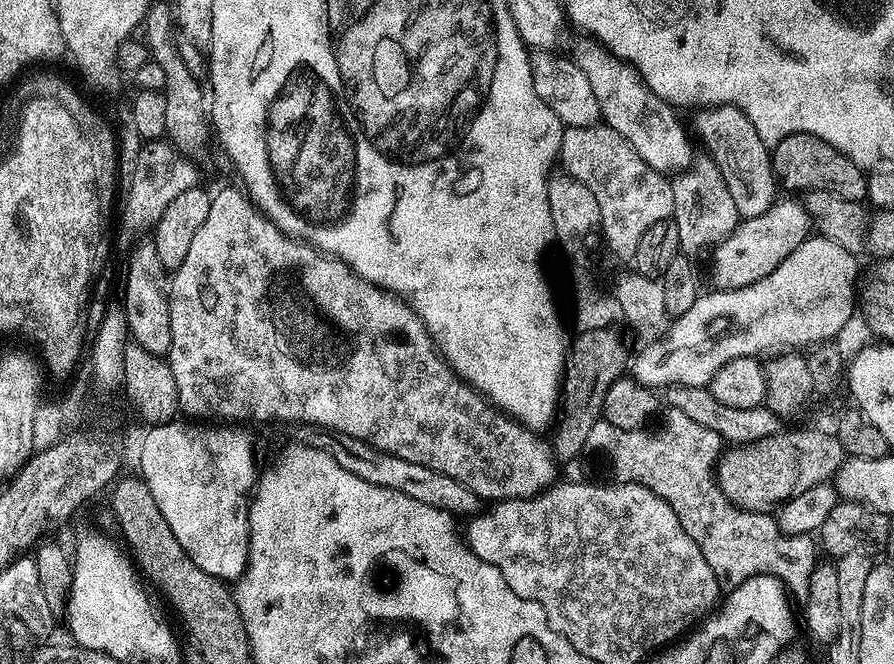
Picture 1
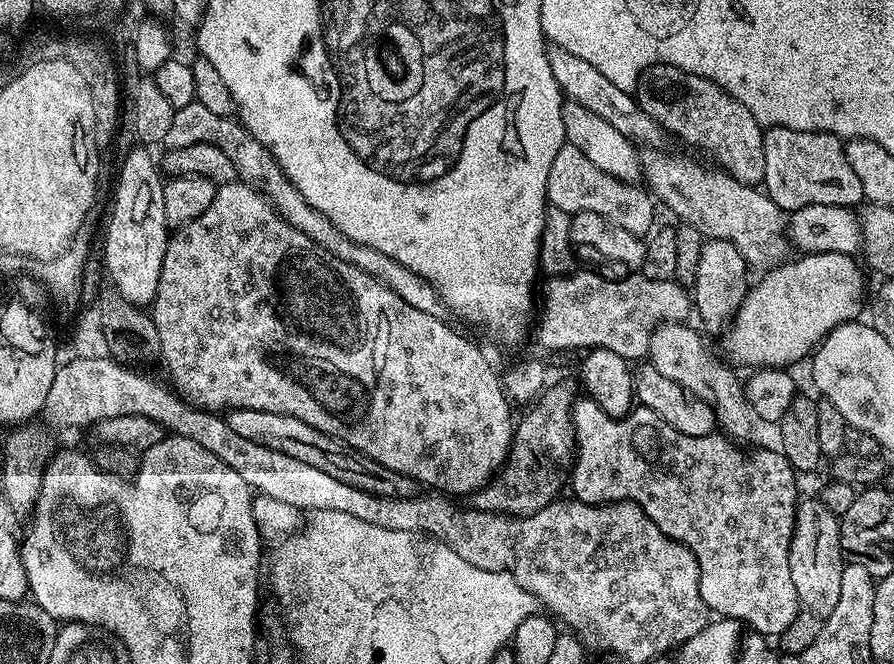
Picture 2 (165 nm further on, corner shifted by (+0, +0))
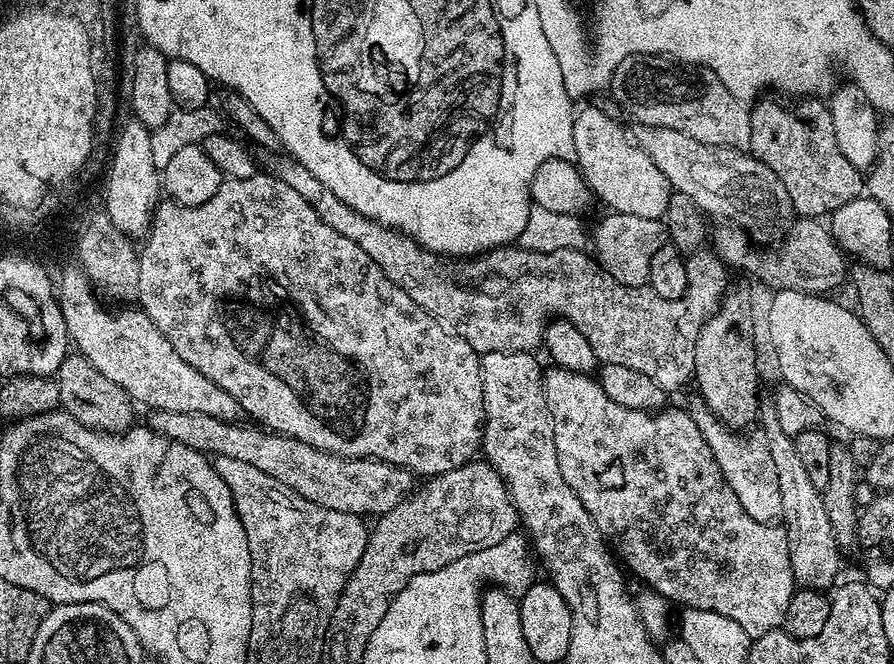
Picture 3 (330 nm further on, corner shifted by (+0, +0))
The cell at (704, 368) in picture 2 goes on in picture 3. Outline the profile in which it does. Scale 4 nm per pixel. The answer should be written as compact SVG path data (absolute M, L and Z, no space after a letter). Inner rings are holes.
M699 398L686 404L686 410L690 418L694 418L694 426L702 430L702 438L706 438L706 446L710 446L710 454L714 454L730 490L734 490L738 502L742 502L742 510L763 524L779 521L784 514L782 490L778 490L778 474L774 470L774 458L764 431L743 432L727 428Z

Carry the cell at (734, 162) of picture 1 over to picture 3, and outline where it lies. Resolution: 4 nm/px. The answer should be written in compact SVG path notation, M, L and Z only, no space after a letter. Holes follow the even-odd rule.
M634 54L618 62L612 75L610 96L621 113L625 117L633 116L636 124L682 130L682 134L690 134L698 142L723 148L750 149L749 105L734 98L722 86L722 78L709 68L674 66L671 59L662 56Z

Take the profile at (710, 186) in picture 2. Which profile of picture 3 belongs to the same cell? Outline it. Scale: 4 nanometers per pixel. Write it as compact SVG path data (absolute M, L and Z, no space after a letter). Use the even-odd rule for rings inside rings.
M816 218L797 219L779 241L780 252L761 250L742 228L720 226L718 227L720 229L717 232L715 229L714 232L714 240L716 236L714 248L729 269L741 268L742 271L749 272L753 276L751 278L753 281L775 290L785 288L813 294L832 294L832 291L846 280L846 264L844 268L846 256L841 252L831 231L820 224L823 223Z

